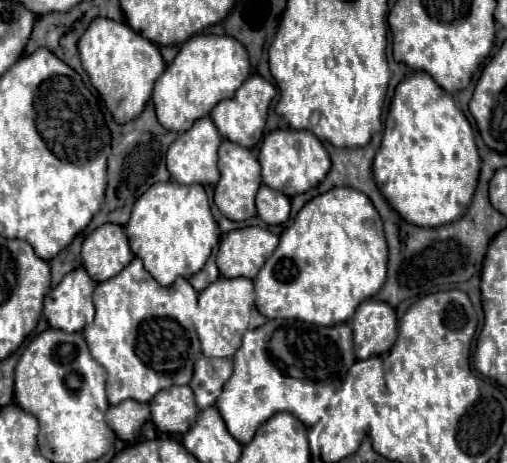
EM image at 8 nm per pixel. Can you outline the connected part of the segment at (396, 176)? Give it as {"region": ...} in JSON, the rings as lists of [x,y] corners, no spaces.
{"region":[[[416,71],[398,83],[372,169],[380,193],[408,223],[440,227],[466,213],[480,173],[474,133],[462,109],[428,73]]]}

